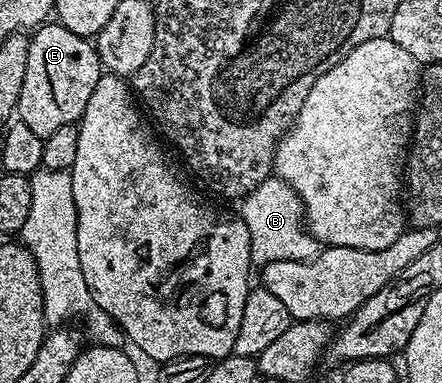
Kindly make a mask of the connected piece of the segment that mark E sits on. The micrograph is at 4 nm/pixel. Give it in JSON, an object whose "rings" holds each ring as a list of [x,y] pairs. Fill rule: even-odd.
{"rings":[[[44,23],[29,36],[30,56],[26,58],[26,79],[16,104],[18,120],[26,123],[34,135],[54,135],[58,127],[76,125],[90,103],[90,94],[102,76],[100,57],[89,38],[74,35],[59,23]]]}

